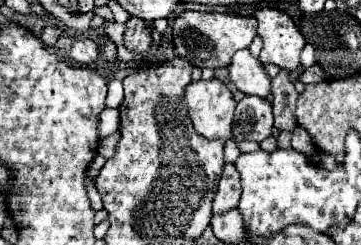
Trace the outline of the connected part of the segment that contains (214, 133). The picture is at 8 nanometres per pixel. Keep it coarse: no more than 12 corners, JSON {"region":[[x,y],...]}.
{"region":[[218,78],[190,82],[186,108],[208,140],[232,138],[236,100]]}

